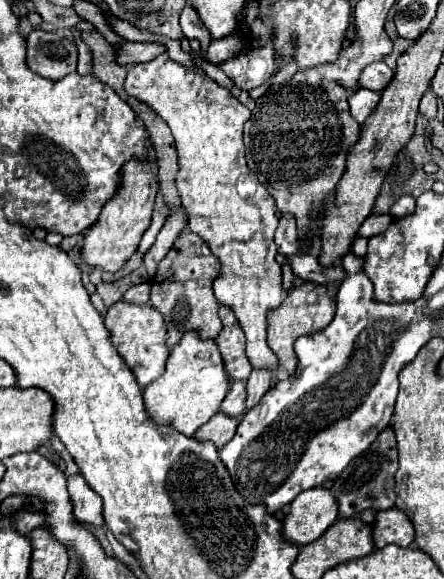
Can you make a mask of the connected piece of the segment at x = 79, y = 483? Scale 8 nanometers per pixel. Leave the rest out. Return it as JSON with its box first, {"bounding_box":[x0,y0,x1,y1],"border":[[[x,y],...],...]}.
{"bounding_box":[68,474,104,526],"border":[[[80,474],[68,478],[68,494],[72,500],[72,514],[76,522],[90,524],[90,526],[104,526],[102,516],[102,500],[96,492],[90,490],[90,486],[84,482]]]}

